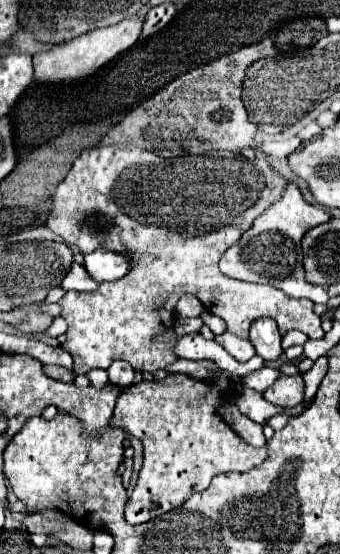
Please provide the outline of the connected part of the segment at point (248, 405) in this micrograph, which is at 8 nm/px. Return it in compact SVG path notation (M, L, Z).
M244 388L238 396L236 396L236 404L240 408L240 412L244 416L248 416L250 420L258 422L258 424L264 424L268 418L272 418L274 414L280 414L280 412L288 412L290 416L298 416L306 404L298 404L296 408L290 408L290 410L282 410L278 406L272 406L272 404L266 404L264 398L260 398L260 392L256 390L250 390L250 388Z

